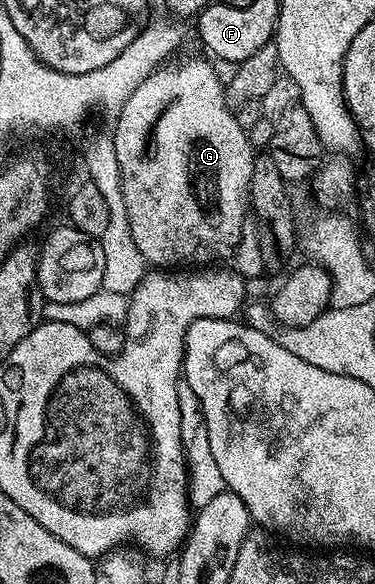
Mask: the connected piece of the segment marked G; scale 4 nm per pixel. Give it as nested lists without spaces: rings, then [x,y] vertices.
[[[209,58],[206,59],[186,59],[183,63],[170,61],[159,67],[137,86],[132,97],[125,102],[119,123],[116,125],[116,156],[120,167],[120,185],[123,187],[124,206],[127,209],[127,225],[131,229],[137,249],[143,254],[145,262],[154,269],[186,269],[191,265],[214,265],[219,261],[230,261],[226,259],[233,257],[234,250],[237,249],[238,242],[242,239],[242,230],[246,227],[246,215],[248,219],[250,182],[256,148],[250,142],[247,131],[238,124],[237,114],[226,104],[223,76],[218,76],[214,72],[213,65],[215,64]]]

